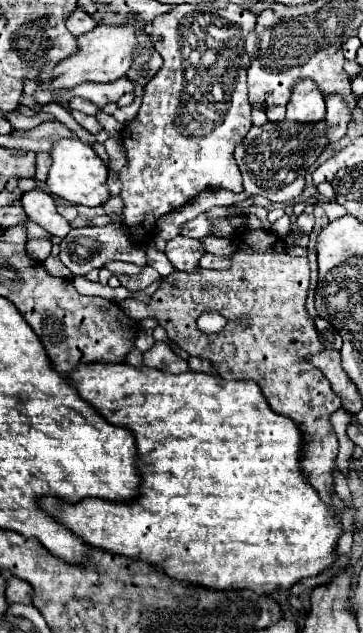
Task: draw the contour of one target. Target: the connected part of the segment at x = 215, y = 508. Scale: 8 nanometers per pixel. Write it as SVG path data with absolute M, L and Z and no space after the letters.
M95 363L95 365L81 365L75 373L69 373L69 381L77 387L79 395L89 401L101 417L105 417L109 423L119 425L119 427L129 427L135 435L137 441L137 453L141 461L141 497L133 503L111 503L103 499L85 499L81 503L63 503L57 499L43 499L43 509L51 515L57 517L59 523L69 527L75 535L83 537L89 545L103 549L113 555L125 555L131 559L141 559L151 565L159 565L165 569L165 573L175 579L175 581L189 581L195 585L203 585L209 589L251 589L255 593L275 593L275 591L289 591L297 581L305 577L315 577L323 573L327 567L333 565L335 549L337 543L343 535L343 509L345 503L339 499L337 493L331 493L331 505L325 505L319 497L319 493L311 487L307 481L303 469L301 469L301 459L303 459L303 431L299 425L295 425L293 419L287 419L283 415L277 415L269 403L265 401L261 389L257 387L255 381L247 379L237 379L237 381L225 381L221 385L221 379L209 373L197 373L197 371L187 371L187 373L165 373L161 369L151 369L151 367L131 367L127 363Z

